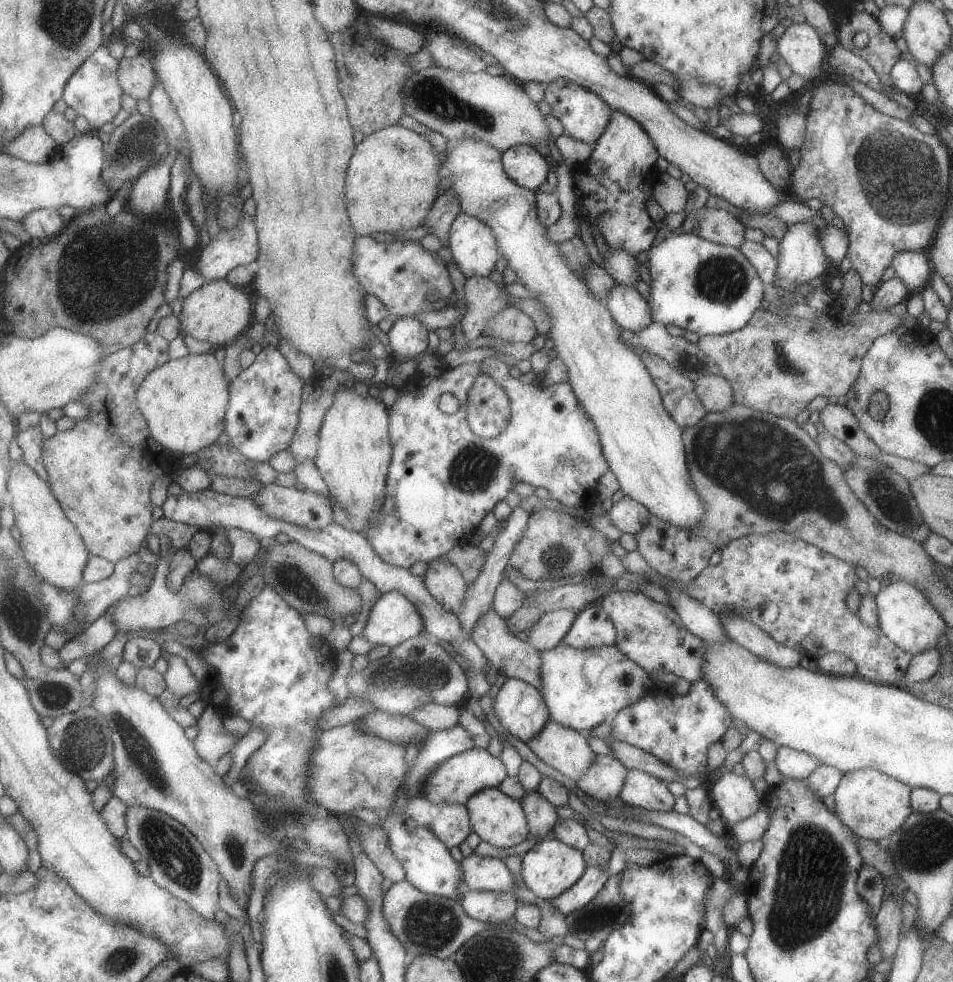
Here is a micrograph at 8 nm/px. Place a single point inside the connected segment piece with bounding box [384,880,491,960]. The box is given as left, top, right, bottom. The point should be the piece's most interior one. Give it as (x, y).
(428, 924)

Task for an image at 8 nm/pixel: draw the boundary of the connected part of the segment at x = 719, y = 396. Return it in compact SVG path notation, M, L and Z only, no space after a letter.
M706 375L698 378L695 381L695 392L707 413L724 412L736 404L733 389L728 380L721 375Z

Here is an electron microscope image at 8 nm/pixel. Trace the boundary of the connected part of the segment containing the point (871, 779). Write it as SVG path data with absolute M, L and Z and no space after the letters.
M866 768L846 772L834 792L836 801L835 814L851 832L862 839L886 841L887 838L902 827L904 820L913 814L910 786L879 772Z

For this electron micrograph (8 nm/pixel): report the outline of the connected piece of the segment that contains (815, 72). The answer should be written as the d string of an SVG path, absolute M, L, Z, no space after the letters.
M807 23L788 26L778 40L777 53L790 66L798 82L812 81L822 72L821 66L825 64L826 58L828 58L828 51L829 49L820 39L818 32Z

